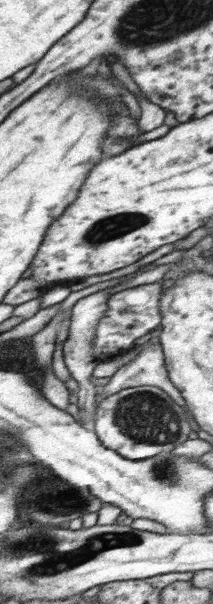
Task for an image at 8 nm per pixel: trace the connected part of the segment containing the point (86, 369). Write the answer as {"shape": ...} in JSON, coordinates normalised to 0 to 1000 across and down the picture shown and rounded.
{"shape":[[[451,482],[432,488],[413,488],[362,498],[338,512],[343,523],[324,538],[319,560],[296,573],[300,598],[333,624],[362,632],[371,647],[357,649],[366,674],[366,690],[385,704],[427,709],[437,694],[437,657],[441,644],[432,637],[432,613],[451,608],[460,596],[437,589],[437,561],[465,528],[498,517],[498,500],[507,500],[512,485],[498,482]]]}

